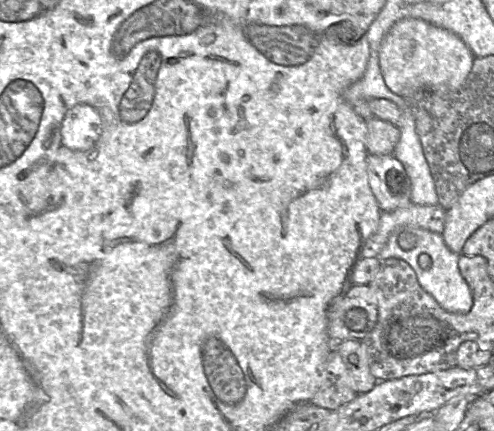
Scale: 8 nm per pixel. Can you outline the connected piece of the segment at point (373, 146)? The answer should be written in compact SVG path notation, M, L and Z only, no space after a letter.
M377 117L366 120L366 146L370 154L392 155L400 139L399 129L388 121Z

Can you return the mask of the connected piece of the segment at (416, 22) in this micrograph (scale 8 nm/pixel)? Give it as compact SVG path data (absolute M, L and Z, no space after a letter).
M415 18L397 22L386 34L379 49L379 64L385 84L404 99L458 90L470 73L474 59L459 36Z

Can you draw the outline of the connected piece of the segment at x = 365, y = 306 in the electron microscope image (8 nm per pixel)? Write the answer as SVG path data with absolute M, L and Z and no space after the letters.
M351 285L344 296L329 309L328 334L332 341L362 340L374 329L378 320L378 306L369 285Z

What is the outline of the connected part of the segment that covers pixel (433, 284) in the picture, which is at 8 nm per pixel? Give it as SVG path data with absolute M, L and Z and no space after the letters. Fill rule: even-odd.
M412 226L395 228L378 256L380 260L399 258L406 261L415 271L422 288L430 293L438 304L448 312L466 314L473 305L471 290L459 270L460 254L451 251L445 244L442 234ZM426 254L431 259L429 268L422 268L419 257Z

